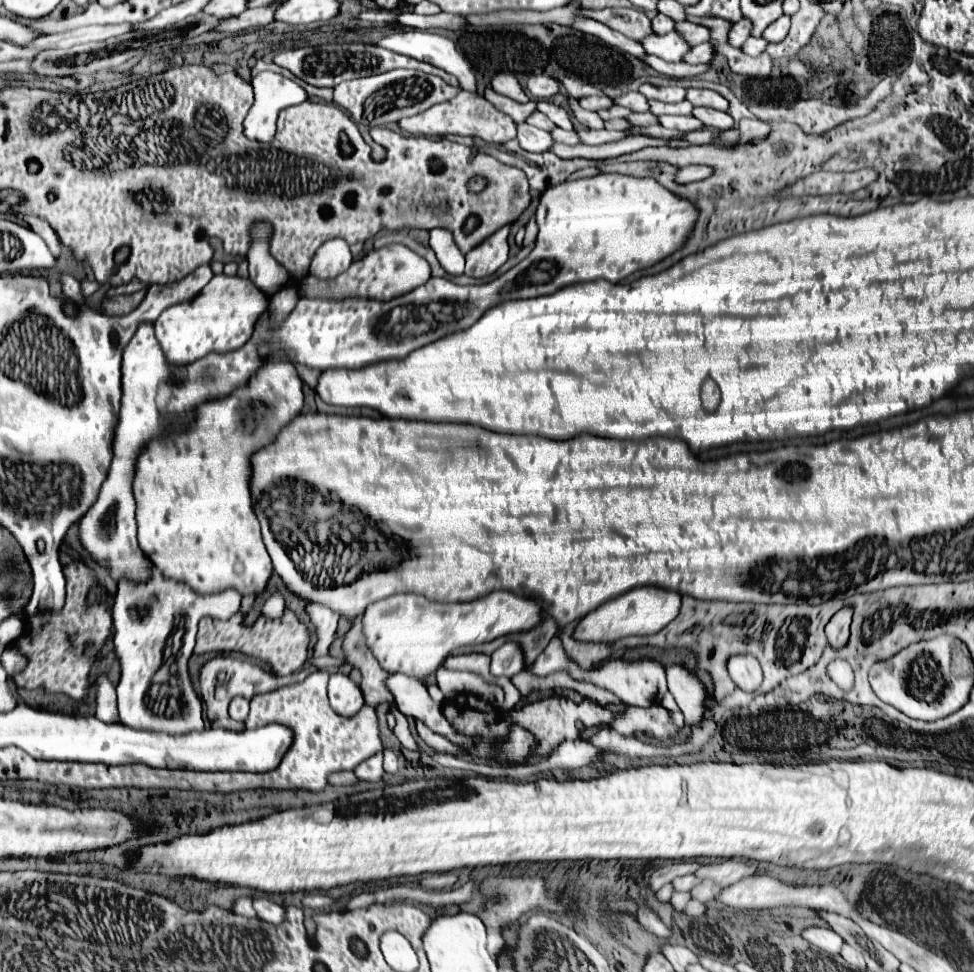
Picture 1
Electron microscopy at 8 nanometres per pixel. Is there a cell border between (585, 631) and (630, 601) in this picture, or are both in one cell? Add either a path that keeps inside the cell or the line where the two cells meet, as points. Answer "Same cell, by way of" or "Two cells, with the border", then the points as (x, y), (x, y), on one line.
Same cell, by way of (609, 613)

